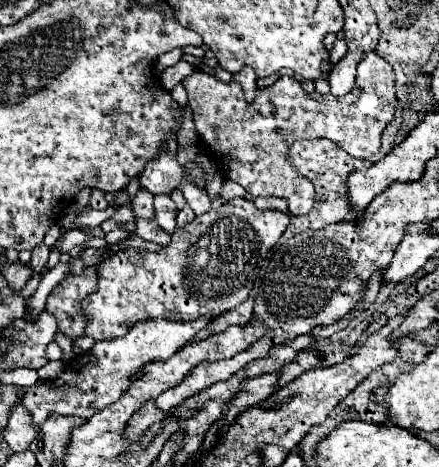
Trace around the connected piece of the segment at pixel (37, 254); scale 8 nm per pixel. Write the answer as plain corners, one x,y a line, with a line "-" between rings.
38,244
34,250
32,250
32,260
30,260
30,266
34,272
40,272
46,262
48,262
48,256
50,256
50,248
46,244

